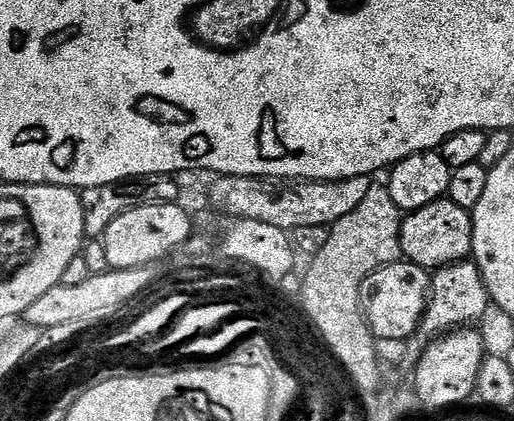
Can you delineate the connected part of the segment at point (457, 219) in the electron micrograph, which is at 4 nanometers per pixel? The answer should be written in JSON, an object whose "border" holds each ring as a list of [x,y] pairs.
{"border":[[[452,200],[433,202],[430,206],[406,213],[401,223],[404,257],[428,272],[453,263],[464,263],[472,252],[472,220],[472,213]]]}

